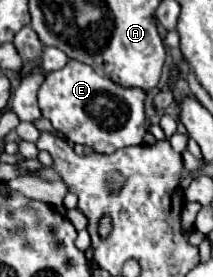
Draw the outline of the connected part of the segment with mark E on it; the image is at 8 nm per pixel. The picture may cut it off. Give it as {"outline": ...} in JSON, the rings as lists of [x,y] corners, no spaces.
{"outline":[[[69,60],[65,68],[49,72],[39,88],[39,108],[43,118],[51,120],[51,124],[61,130],[67,140],[91,146],[99,154],[113,154],[119,148],[143,142],[145,98],[147,92],[141,88],[123,88],[79,60]]]}

